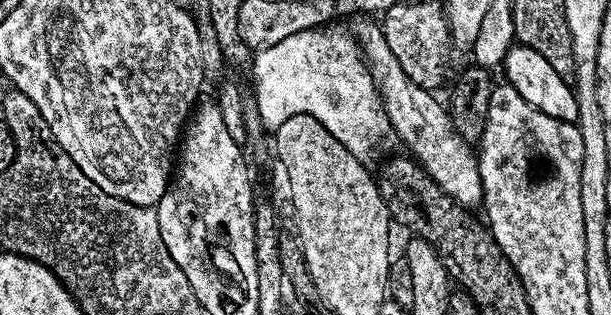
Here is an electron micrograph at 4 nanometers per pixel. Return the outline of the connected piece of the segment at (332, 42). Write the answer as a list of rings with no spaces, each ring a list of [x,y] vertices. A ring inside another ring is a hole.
[[[333,26],[295,33],[271,49],[256,52],[251,72],[257,86],[257,116],[269,133],[276,133],[287,117],[315,117],[356,159],[369,161],[377,146],[391,135],[389,118],[358,40]]]

